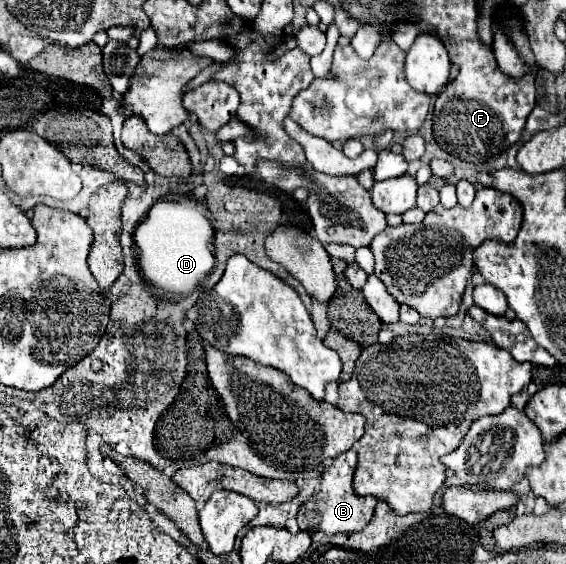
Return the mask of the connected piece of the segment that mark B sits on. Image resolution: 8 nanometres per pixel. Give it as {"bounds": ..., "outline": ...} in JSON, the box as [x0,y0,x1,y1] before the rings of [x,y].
{"bounds":[296,448,376,534],"outline":[[[350,448],[348,452],[344,452],[338,458],[334,458],[332,466],[328,466],[324,470],[324,474],[322,474],[322,484],[320,484],[322,488],[320,488],[320,492],[316,492],[312,496],[312,500],[308,500],[300,508],[300,512],[296,516],[300,530],[310,530],[310,532],[322,530],[326,534],[358,532],[358,530],[362,530],[372,520],[376,498],[374,496],[360,498],[354,492],[354,486],[352,486],[354,470],[356,470],[356,450],[354,448]]]}

